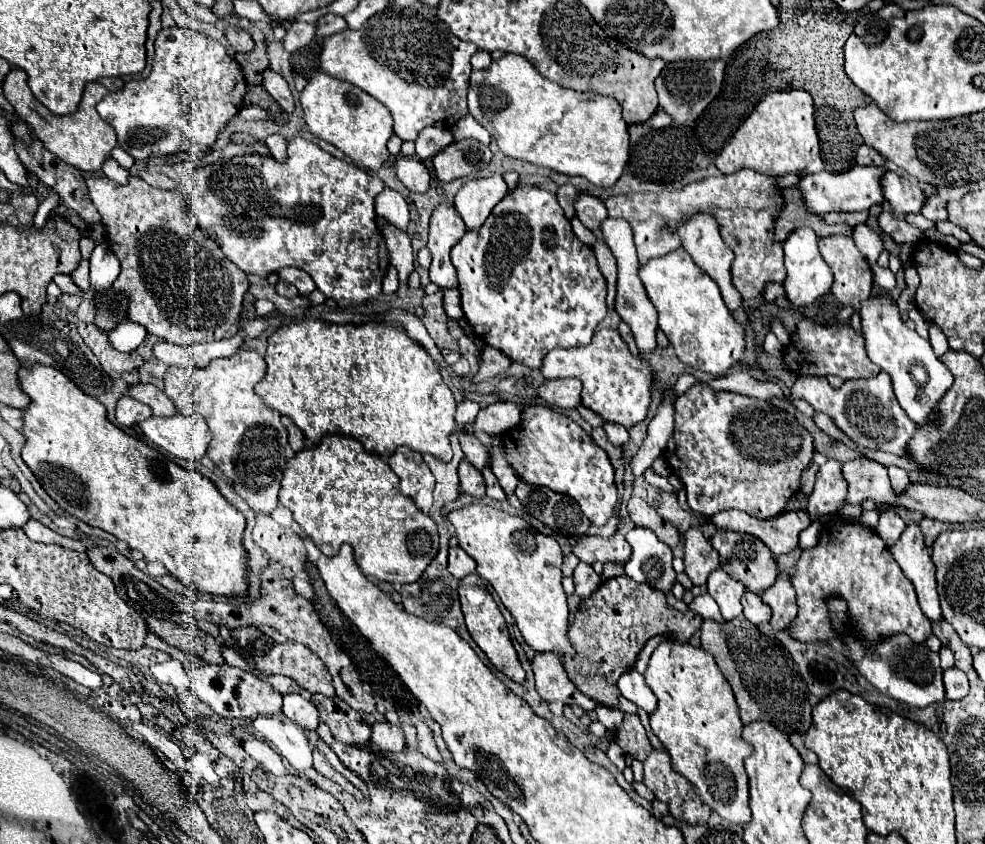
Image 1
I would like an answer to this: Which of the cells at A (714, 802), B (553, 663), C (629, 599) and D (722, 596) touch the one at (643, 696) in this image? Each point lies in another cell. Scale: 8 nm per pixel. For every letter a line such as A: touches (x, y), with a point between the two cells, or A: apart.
A: touches (653, 693)
B: apart
C: touches (619, 678)
D: apart

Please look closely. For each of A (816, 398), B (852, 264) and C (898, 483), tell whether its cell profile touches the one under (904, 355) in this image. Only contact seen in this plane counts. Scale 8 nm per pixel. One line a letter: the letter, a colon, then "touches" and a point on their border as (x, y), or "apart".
A: touches (897, 398)
B: touches (862, 301)
C: apart

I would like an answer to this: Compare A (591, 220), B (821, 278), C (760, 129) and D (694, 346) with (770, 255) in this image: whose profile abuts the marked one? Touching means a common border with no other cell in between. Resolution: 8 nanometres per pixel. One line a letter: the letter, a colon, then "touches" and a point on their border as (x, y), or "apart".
A: touches (606, 208)
B: touches (784, 262)
C: touches (751, 169)
D: touches (659, 256)

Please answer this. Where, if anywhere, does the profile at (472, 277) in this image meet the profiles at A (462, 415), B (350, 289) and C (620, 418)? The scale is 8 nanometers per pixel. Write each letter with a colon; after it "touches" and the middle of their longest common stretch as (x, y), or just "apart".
A: apart
B: apart
C: touches (568, 347)

